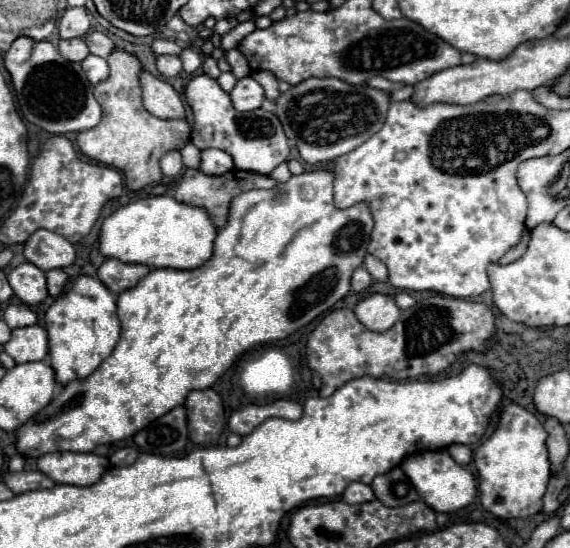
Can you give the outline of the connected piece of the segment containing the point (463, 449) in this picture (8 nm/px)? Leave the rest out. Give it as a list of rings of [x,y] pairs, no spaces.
[[[449,445],[447,447],[447,451],[451,453],[451,457],[457,461],[457,463],[461,463],[461,465],[467,465],[469,461],[471,461],[471,449],[467,447],[467,445]]]

